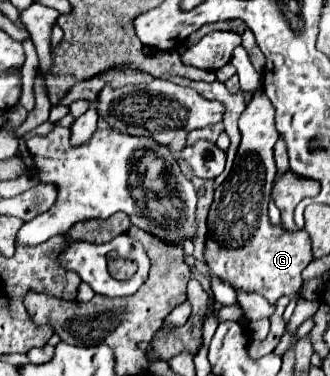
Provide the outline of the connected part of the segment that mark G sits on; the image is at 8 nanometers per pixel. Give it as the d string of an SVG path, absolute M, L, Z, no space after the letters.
M263 92L253 94L253 100L247 104L245 112L239 118L239 130L241 130L241 144L237 150L233 170L225 178L225 182L221 186L217 186L215 200L209 210L207 240L205 240L203 256L205 256L205 262L213 276L231 284L237 292L255 292L255 294L261 294L263 298L267 298L271 304L275 304L281 296L293 296L303 286L301 272L313 260L311 238L305 230L289 232L281 224L273 226L269 222L267 206L269 206L271 186L273 186L273 180L277 174L275 160L273 160L273 146L279 138L279 132L275 128L275 108L271 106L271 100Z

